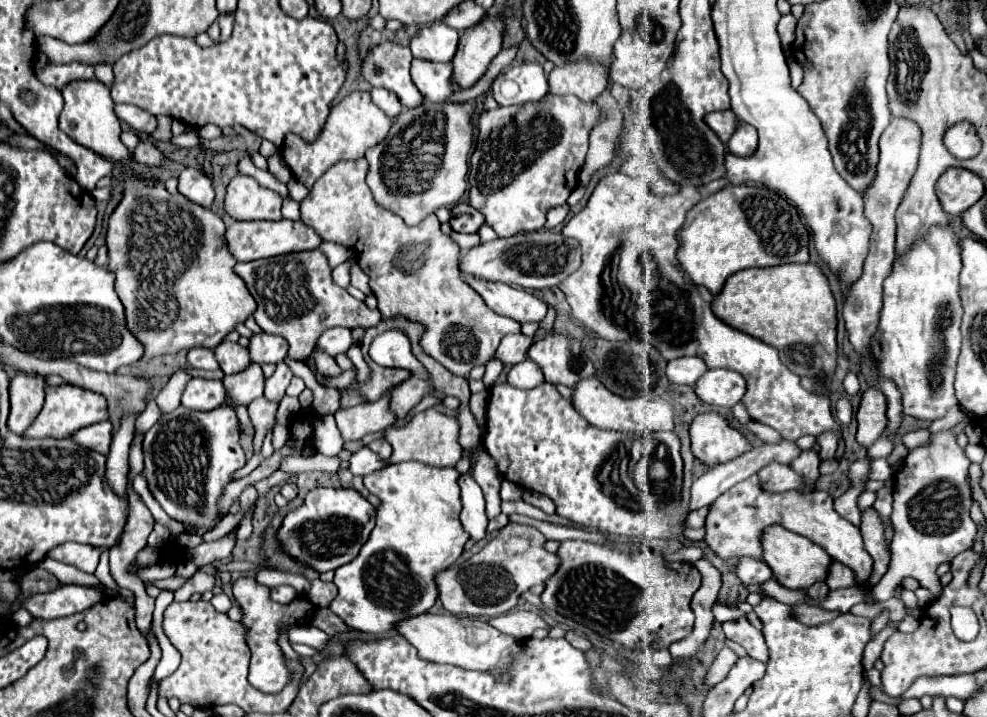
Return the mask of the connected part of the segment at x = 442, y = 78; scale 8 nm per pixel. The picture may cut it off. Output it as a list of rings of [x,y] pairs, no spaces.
[[[429,60],[411,62],[411,80],[417,86],[417,90],[431,102],[443,102],[449,94],[457,92],[457,88],[449,84],[449,76],[451,76],[449,62],[429,62]]]

